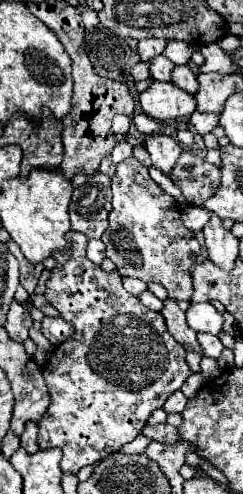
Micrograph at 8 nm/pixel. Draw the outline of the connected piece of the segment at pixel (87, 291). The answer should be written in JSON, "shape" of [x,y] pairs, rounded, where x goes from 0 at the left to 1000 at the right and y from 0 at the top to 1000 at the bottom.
{"shape":[[[284,468],[267,484],[284,488],[284,504],[218,512],[235,540],[210,549],[185,601],[251,642],[300,658],[309,674],[259,690],[259,698],[218,706],[218,719],[177,747],[210,820],[160,852],[152,897],[169,909],[243,905],[259,913],[251,953],[309,962],[333,945],[391,941],[449,917],[490,913],[514,897],[547,893],[621,836],[671,824],[704,796],[745,787],[761,767],[786,759],[786,747],[761,731],[761,706],[704,682],[663,634],[605,626],[564,601],[531,597],[506,585],[481,549],[432,553],[350,520],[358,480],[342,472]]]}

